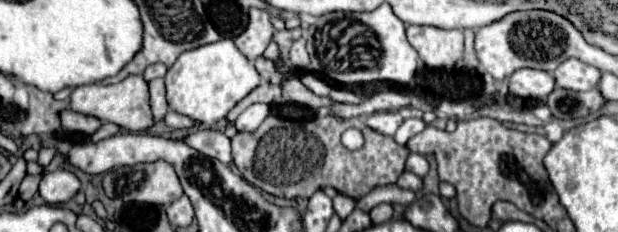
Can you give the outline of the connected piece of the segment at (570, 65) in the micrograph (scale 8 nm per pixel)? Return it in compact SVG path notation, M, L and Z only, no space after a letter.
M566 59L558 69L554 71L556 85L570 91L590 91L600 81L600 71L592 65L586 65L578 59Z

